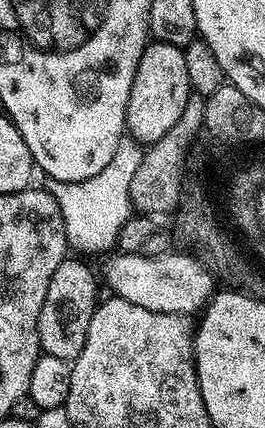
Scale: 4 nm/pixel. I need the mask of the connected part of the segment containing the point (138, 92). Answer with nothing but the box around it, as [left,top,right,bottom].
[126,42,191,145]

